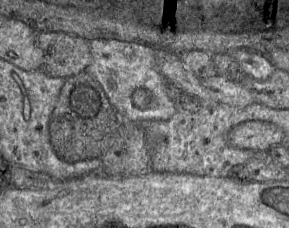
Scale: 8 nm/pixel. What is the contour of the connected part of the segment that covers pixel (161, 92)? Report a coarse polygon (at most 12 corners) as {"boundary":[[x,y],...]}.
{"boundary":[[91,40],[85,69],[123,120],[177,112],[145,43]]}

